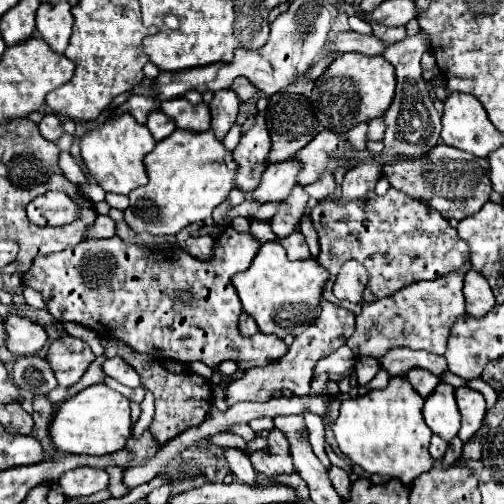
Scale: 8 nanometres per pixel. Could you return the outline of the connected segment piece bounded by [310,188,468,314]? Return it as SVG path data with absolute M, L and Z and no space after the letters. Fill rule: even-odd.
M390 188L384 196L374 196L370 192L364 198L352 200L352 204L346 206L338 206L330 200L326 206L314 206L310 212L320 236L320 254L316 256L316 262L330 274L322 288L324 300L344 306L354 314L360 312L360 304L340 302L332 294L334 278L340 266L350 258L356 258L370 274L364 300L390 296L420 280L442 278L450 272L458 272L468 262L468 246L458 238L456 230L424 202L404 196L394 188ZM364 198L368 198L366 206L362 204Z

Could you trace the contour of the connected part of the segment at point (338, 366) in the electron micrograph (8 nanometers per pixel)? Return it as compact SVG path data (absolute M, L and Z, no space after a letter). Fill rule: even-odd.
M340 346L336 350L336 358L322 358L316 366L314 366L314 376L320 376L324 372L328 374L346 374L352 370L352 366L356 364L356 358L352 356L352 350L348 346Z

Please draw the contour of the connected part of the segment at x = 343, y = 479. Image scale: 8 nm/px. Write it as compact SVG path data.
M330 466L328 476L330 476L330 482L332 482L334 490L336 490L340 496L348 496L348 488L350 488L350 478L348 478L348 474L346 474L342 468L338 468L338 466Z

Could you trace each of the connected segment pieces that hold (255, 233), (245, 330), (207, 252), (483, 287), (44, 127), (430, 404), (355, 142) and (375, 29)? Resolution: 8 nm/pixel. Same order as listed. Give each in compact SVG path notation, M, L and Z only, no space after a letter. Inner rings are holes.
M252 220L250 222L250 236L258 244L264 244L268 240L276 240L276 234L270 228L270 220Z
M242 312L240 314L240 322L238 322L238 330L240 330L240 334L242 336L254 336L256 332L258 332L258 328L256 328L256 322L246 314L246 312Z
M200 236L200 238L188 238L182 246L186 252L194 254L200 260L208 260L212 256L214 248L214 238L212 236Z
M468 272L464 276L464 296L466 296L466 312L474 318L482 318L496 302L488 282L478 272Z
M50 114L50 116L44 116L42 122L40 122L40 134L50 140L50 142L58 142L60 136L64 134L64 128L62 128L62 118L56 116L56 114Z
M440 382L436 390L426 398L424 404L424 420L432 432L444 436L444 440L452 440L460 428L460 412L454 398L454 388L450 384Z
M360 122L352 130L348 130L344 136L348 136L348 142L352 144L352 148L364 148L366 134L368 134L368 124L366 122Z
M374 20L370 22L370 26L372 26L372 34L380 36L380 40L384 40L386 44L394 44L394 42L406 38L406 28L404 26L386 26L386 24L374 22Z

